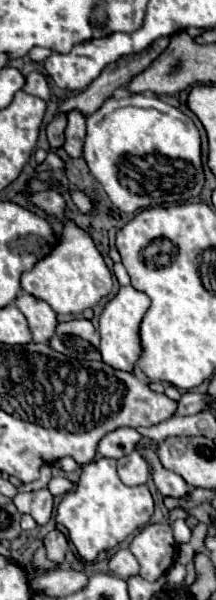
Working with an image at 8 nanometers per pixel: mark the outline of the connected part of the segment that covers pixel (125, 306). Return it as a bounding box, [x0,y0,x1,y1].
[99,286,149,372]

